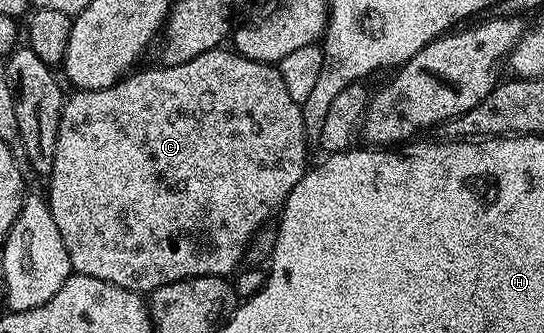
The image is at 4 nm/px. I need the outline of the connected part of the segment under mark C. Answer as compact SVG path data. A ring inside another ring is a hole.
M220 46L205 54L197 54L197 58L177 66L154 66L144 72L136 71L110 84L108 88L92 92L79 90L74 93L76 96L66 97L49 175L51 189L46 189L45 195L51 206L53 222L57 222L57 230L61 230L61 242L65 242L65 250L69 250L69 262L78 275L101 278L140 294L150 294L154 288L194 276L230 277L244 263L248 249L260 235L259 227L282 209L287 195L307 171L309 137L303 121L303 109L300 104L293 102L278 67L250 60L234 50L226 52L225 49Z

